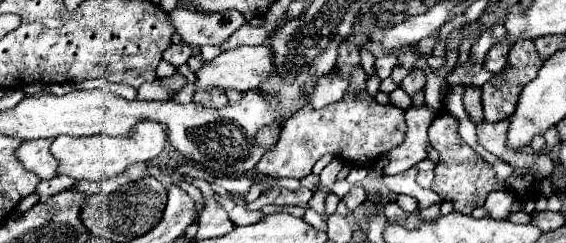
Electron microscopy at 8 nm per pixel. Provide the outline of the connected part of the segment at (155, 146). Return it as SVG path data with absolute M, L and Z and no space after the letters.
M142 121L138 123L128 137L108 137L108 135L94 135L94 137L68 137L60 135L54 139L50 153L60 161L58 173L68 175L74 179L88 179L100 181L114 175L124 173L134 163L144 163L154 159L166 145L166 133L160 123Z

